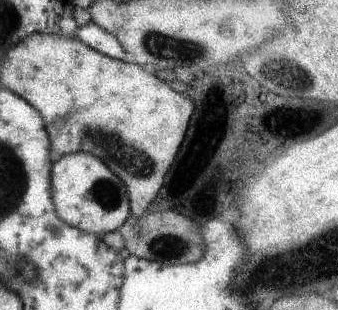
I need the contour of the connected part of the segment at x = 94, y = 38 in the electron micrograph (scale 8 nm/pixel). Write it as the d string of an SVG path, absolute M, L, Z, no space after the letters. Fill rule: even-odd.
M92 21L82 27L77 27L74 37L102 55L123 62L129 61L128 55L126 55L120 42L105 29L92 23Z

